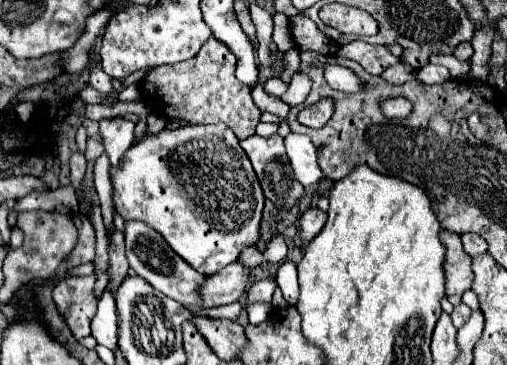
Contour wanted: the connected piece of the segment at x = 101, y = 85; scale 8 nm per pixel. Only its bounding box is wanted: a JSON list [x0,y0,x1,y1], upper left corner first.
[89,66,113,94]

